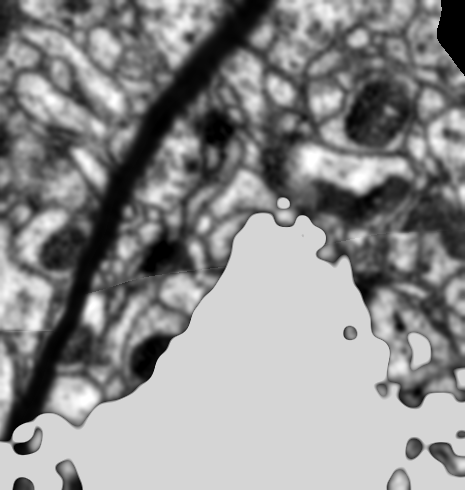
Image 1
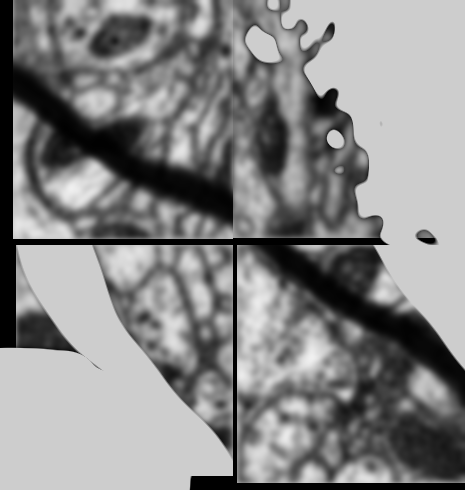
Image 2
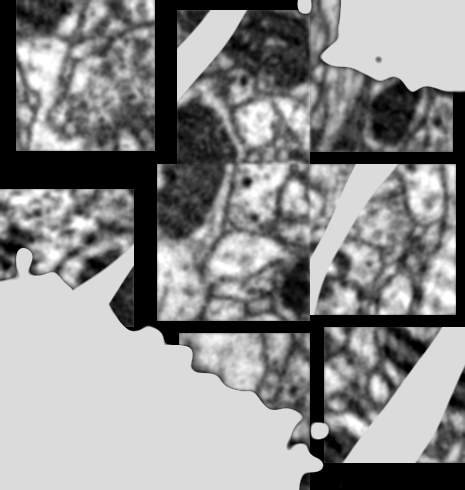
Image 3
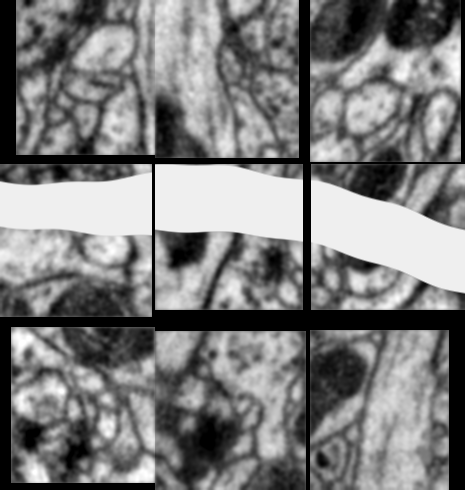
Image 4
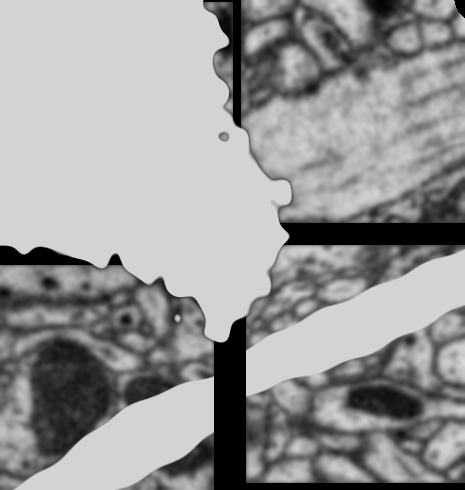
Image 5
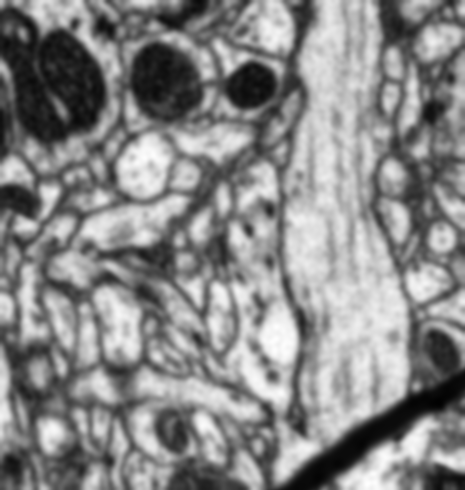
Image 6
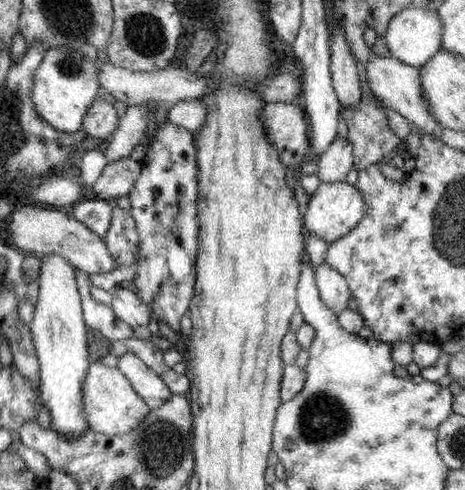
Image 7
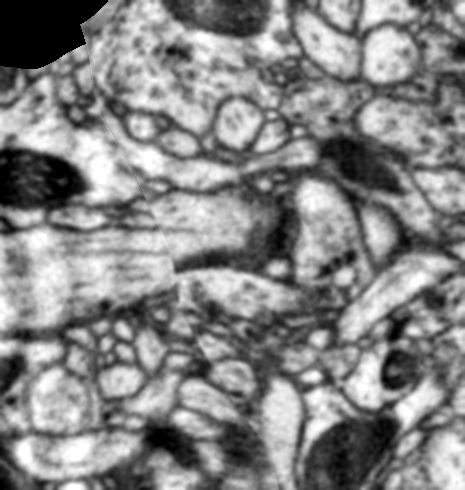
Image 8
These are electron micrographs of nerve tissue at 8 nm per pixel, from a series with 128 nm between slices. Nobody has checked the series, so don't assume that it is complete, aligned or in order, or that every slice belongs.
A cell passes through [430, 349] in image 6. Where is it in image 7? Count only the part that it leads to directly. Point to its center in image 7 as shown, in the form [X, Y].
[332, 289]

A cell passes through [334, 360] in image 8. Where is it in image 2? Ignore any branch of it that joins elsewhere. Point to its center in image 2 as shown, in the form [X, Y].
[93, 104]

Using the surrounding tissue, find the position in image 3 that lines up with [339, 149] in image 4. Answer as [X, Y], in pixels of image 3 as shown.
[440, 142]

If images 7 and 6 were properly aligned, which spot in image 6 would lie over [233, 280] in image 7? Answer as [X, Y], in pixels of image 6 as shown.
[343, 348]

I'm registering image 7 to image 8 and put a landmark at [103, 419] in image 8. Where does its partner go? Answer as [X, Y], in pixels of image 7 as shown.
[100, 358]

